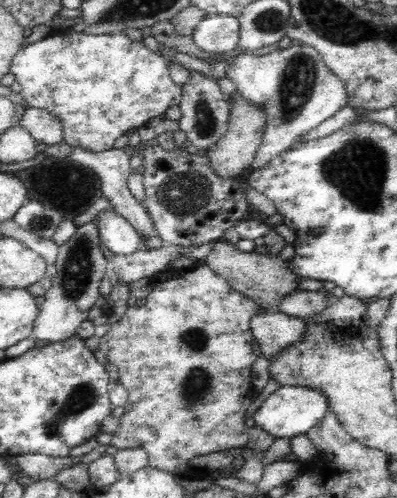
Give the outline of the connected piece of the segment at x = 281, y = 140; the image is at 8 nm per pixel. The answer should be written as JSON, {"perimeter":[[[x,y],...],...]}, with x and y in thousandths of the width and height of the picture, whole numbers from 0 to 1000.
{"perimeter":[[[738,86],[723,98],[698,98],[647,114],[632,106],[577,106],[569,155],[594,171],[597,187],[632,207],[662,209],[670,221],[670,261],[650,307],[630,329],[632,343],[662,335],[688,313],[700,313],[781,259],[809,251],[874,211],[874,177],[864,161],[824,135],[811,104],[781,88]]]}

